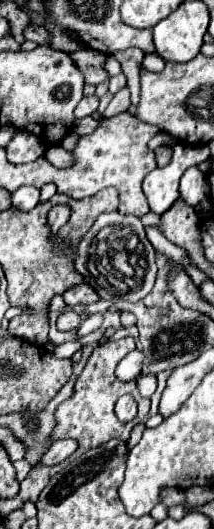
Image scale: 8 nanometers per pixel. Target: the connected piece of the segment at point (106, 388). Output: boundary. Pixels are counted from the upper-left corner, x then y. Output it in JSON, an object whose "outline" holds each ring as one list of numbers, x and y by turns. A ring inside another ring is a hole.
{"outline":[[122,337,118,341,104,341,102,345,98,345,92,351,84,371,76,379,76,385,74,385,74,391,72,391,70,399,66,399,64,403,58,405,58,409,54,413,58,423,56,423,54,431,52,431,52,441,56,441,56,439,74,439,74,441,78,441,76,455,72,455,72,457,80,457,88,449,100,447,100,445,104,445,110,439,128,441,132,427,146,419,146,415,150,411,150,399,140,397,134,381,122,383,114,375,116,365,134,349,136,349,136,345,134,345,132,337],[122,395,132,395,136,399,136,403,138,403,138,415,130,423,120,423,116,419,116,415,114,415,114,405,116,405,118,397,122,397]]}

